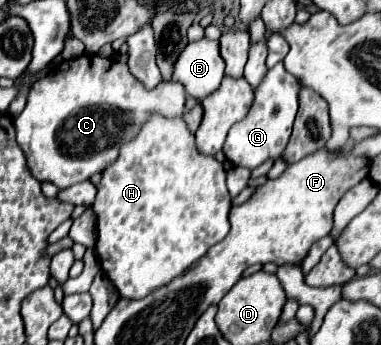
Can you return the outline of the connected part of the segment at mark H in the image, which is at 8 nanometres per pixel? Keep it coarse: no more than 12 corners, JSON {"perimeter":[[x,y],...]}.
{"perimeter":[[151,114],[97,184],[97,256],[121,298],[229,232],[223,164]]}

